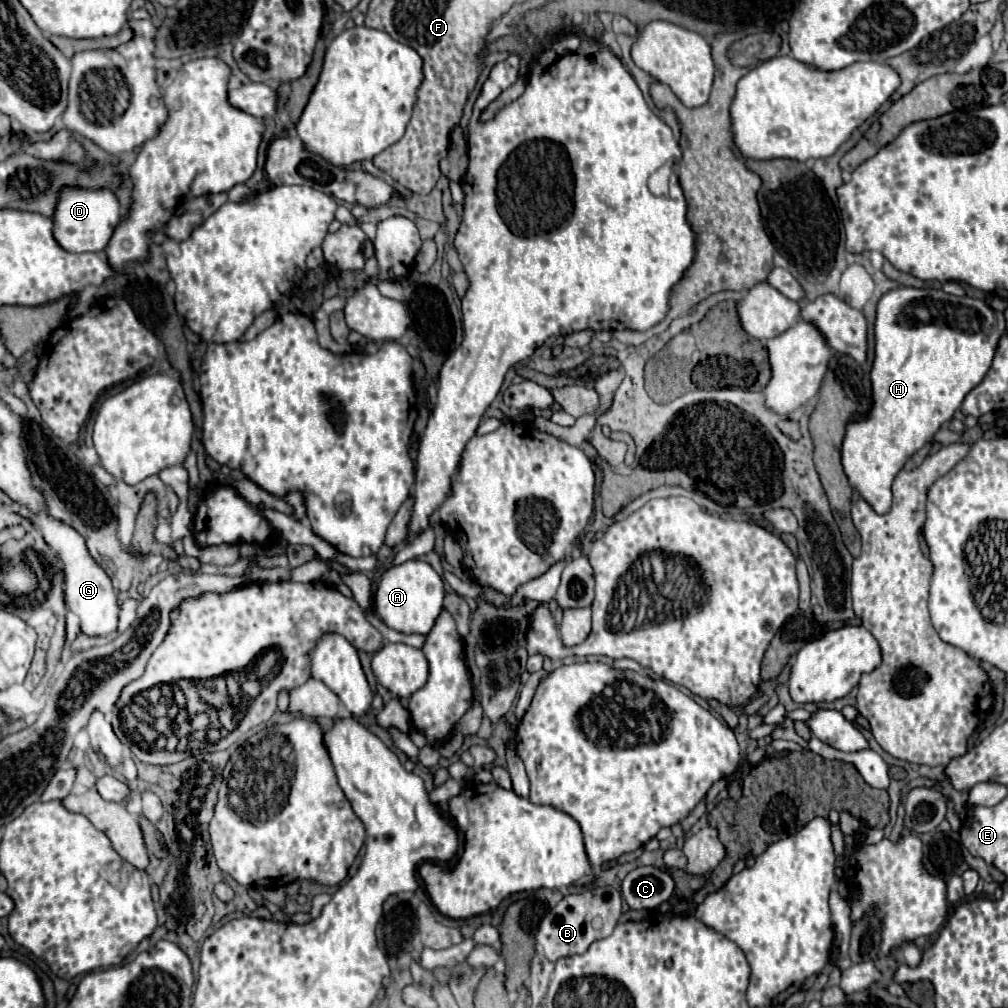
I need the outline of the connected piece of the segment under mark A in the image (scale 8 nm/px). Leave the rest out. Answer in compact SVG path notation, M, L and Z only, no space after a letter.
M409 560L383 572L375 594L375 610L379 618L393 630L403 634L427 634L443 610L445 584L443 578L421 560Z

